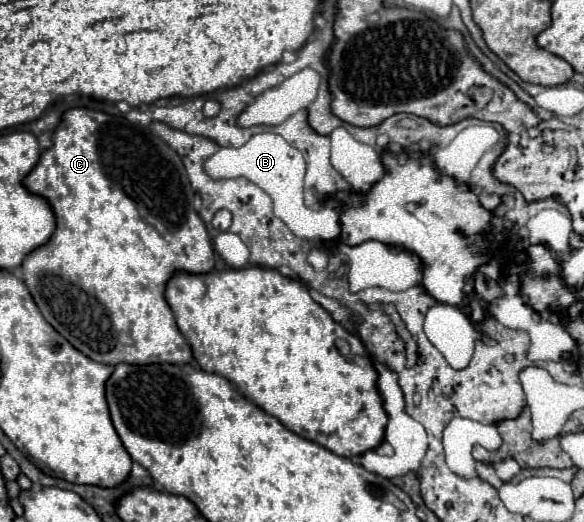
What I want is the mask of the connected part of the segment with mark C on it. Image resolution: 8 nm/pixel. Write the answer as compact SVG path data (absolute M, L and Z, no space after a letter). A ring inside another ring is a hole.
M88 108L68 110L52 140L54 146L42 152L40 162L24 180L30 192L50 200L56 214L56 232L50 242L22 262L24 284L42 316L76 350L100 364L190 364L192 348L176 326L164 290L176 272L212 272L214 250L192 206L194 190L180 156L142 126Z

